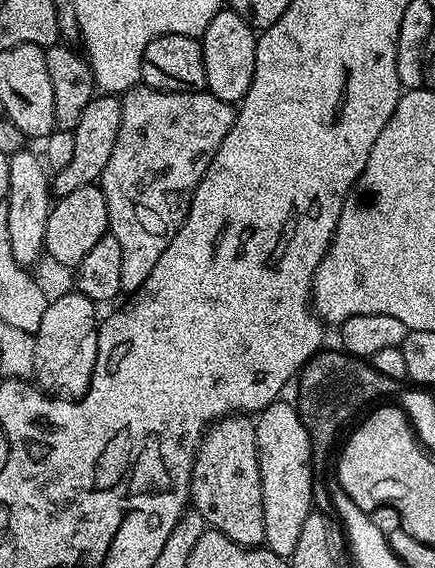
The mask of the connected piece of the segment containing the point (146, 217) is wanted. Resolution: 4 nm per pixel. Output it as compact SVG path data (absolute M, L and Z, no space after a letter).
M137 86L131 88L129 92L123 93L120 105L122 106L122 122L118 126L118 142L114 142L114 154L110 154L110 162L106 162L106 170L100 175L98 187L102 189L106 198L110 234L114 238L118 238L118 246L122 246L121 293L135 294L142 286L142 282L146 282L146 278L150 278L150 270L154 270L158 258L162 258L162 250L166 250L166 246L170 246L174 234L182 226L185 218L188 217L188 208L192 205L192 191L206 174L214 154L218 154L218 146L222 146L222 138L226 138L230 126L236 123L237 109L207 90L203 92L163 92L157 88L147 86Z

